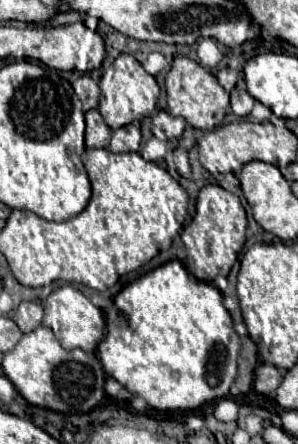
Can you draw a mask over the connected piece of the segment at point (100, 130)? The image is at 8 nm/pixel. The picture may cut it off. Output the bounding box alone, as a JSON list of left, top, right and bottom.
[86,110,112,148]

